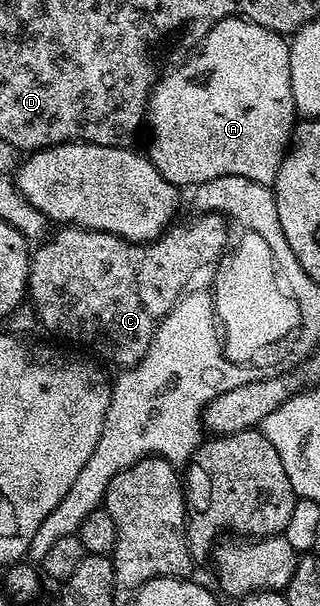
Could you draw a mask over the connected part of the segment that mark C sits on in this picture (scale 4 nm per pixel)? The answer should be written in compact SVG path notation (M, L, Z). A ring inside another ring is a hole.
M203 212L195 217L199 218L172 225L152 242L126 242L116 234L106 234L100 230L56 229L59 231L40 241L31 255L27 288L29 302L35 307L41 326L79 346L88 346L93 353L100 354L105 361L112 362L118 368L135 366L145 356L163 317L188 289L187 281L202 266L209 265L211 261L214 263L228 249L229 222L224 215Z

